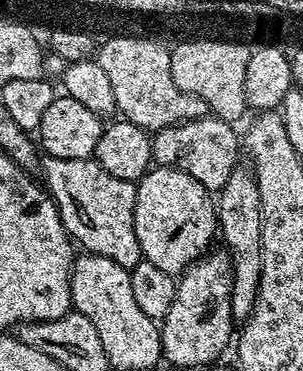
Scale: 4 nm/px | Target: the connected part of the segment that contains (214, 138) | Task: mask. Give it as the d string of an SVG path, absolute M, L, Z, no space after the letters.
M207 116L197 117L194 121L184 121L178 125L172 125L166 129L161 129L158 133L152 134L153 142L153 161L162 169L178 169L187 175L191 175L191 179L195 179L199 183L203 183L203 187L210 191L219 191L227 183L227 179L231 179L231 171L238 168L237 161L237 145L239 149L239 133L237 133L230 122L225 121L222 117Z

